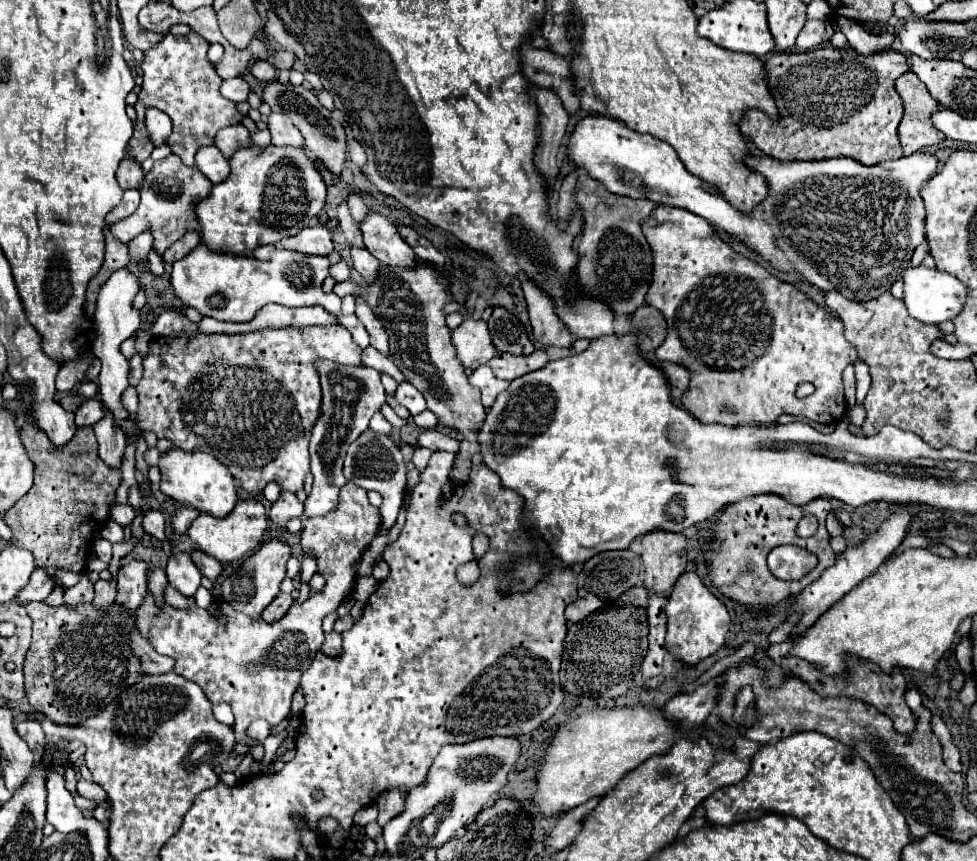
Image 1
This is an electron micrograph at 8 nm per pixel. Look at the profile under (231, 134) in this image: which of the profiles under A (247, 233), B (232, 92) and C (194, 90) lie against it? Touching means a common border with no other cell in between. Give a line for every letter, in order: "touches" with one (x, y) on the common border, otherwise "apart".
A: touches (239, 148)
B: apart
C: touches (223, 128)

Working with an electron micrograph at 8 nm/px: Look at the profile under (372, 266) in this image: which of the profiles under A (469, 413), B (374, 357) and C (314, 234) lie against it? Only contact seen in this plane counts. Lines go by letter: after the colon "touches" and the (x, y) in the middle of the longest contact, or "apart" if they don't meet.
A: touches (376, 278)
B: apart
C: apart

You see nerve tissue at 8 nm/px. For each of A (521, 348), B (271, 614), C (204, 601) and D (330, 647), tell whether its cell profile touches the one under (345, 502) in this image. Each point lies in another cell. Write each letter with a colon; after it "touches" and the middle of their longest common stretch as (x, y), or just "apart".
A: apart
B: touches (278, 618)
C: touches (203, 607)
D: touches (322, 642)

